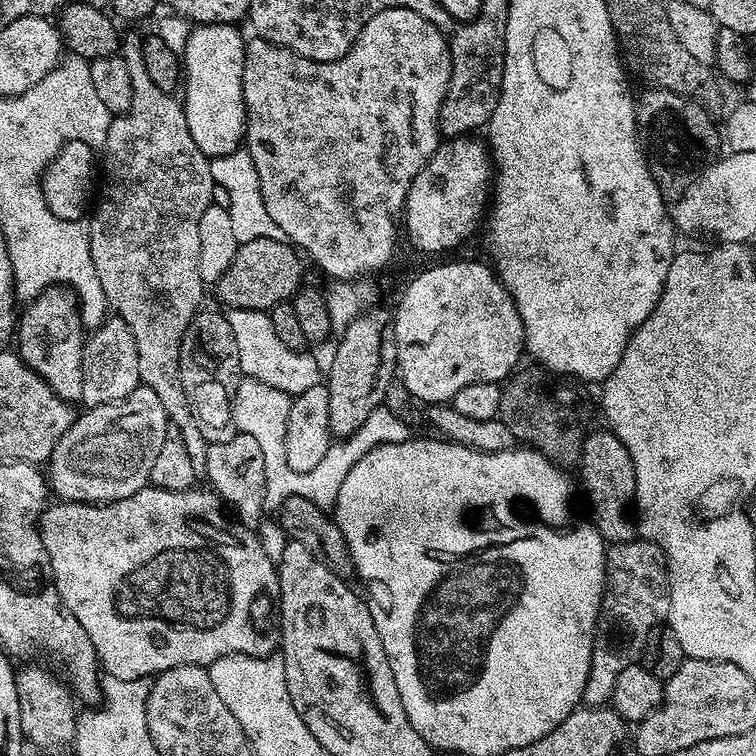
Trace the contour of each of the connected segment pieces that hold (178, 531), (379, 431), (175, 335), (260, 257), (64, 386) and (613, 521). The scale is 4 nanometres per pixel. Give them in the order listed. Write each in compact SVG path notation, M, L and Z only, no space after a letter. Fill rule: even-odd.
M147 486L120 501L108 503L52 502L45 507L44 513L40 515L40 537L42 538L42 546L48 555L47 567L52 568L53 581L51 580L51 583L57 594L60 595L60 603L63 604L64 609L70 614L74 614L74 618L78 618L78 626L82 626L82 630L86 630L86 634L90 634L90 642L94 642L94 650L100 660L100 667L107 675L123 680L148 680L159 676L161 672L170 670L174 666L186 666L187 664L209 666L218 658L239 652L247 656L271 656L277 651L277 637L275 635L268 636L268 631L271 628L273 631L274 628L274 593L278 588L276 564L266 554L264 541L251 527L237 527L233 523L225 505L215 492L211 490L200 491L199 487L187 488L186 490L162 490ZM122 544L140 544L140 546L120 548ZM144 544L150 544L150 554L152 554L150 558L146 558L148 546L144 546ZM122 550L124 552L136 552L136 558L134 556L104 558L106 552L122 552Z
M247 378L241 379L240 385L234 390L232 399L232 420L236 423L236 431L250 434L250 438L254 438L258 442L258 447L262 449L262 458L266 465L266 498L264 502L272 510L279 509L280 504L295 496L308 498L321 506L331 505L335 501L336 492L342 486L346 474L350 474L354 462L358 462L363 456L370 454L370 450L374 450L378 446L401 444L410 439L410 429L401 420L394 418L394 414L390 414L388 408L381 406L374 410L374 414L370 414L370 418L366 418L366 422L362 422L362 426L358 426L354 435L343 437L339 442L333 443L330 449L330 462L325 462L309 472L299 472L292 469L286 462L286 418L290 418L291 405L292 397L288 393L276 390L274 386L268 386L266 382Z
M139 35L123 37L122 59L126 62L126 70L130 70L132 105L128 112L113 115L106 134L102 149L104 201L97 206L96 213L91 213L92 224L87 225L90 258L94 258L94 270L98 270L98 282L102 282L109 309L125 320L134 336L141 385L158 394L169 425L180 429L182 442L186 442L186 451L190 453L190 462L194 462L194 470L200 474L206 466L209 443L182 387L180 351L186 326L190 326L196 313L201 311L200 299L206 291L202 274L198 274L198 221L214 202L209 158L190 136L183 103L173 93L158 90L150 74L146 74Z
M254 238L240 245L226 274L216 280L216 296L225 309L268 312L275 304L291 301L302 286L303 280L300 279L304 276L304 264L300 259L301 253L291 243L274 238Z
M53 286L27 301L25 308L28 309L19 313L14 337L20 357L52 387L54 394L69 402L79 401L83 386L86 329L80 320L76 293L67 286Z
M601 426L597 432L589 431L585 435L579 472L580 480L584 483L584 492L588 495L588 504L592 507L590 519L600 537L608 544L637 539L638 529L630 515L636 495L634 462L626 446L622 446L622 442L607 427Z

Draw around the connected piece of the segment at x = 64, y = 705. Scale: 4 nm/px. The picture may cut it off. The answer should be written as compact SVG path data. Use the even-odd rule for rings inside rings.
M32 664L29 668L21 667L17 671L18 706L22 706L22 734L25 741L44 752L60 752L67 744L69 747L75 741L78 704L72 689L49 668L39 668Z

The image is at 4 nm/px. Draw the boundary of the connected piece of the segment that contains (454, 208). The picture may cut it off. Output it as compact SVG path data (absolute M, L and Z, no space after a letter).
M469 134L441 139L426 166L410 182L402 220L408 223L417 246L428 252L448 252L466 243L485 219L494 187L494 165L487 143L478 137Z

